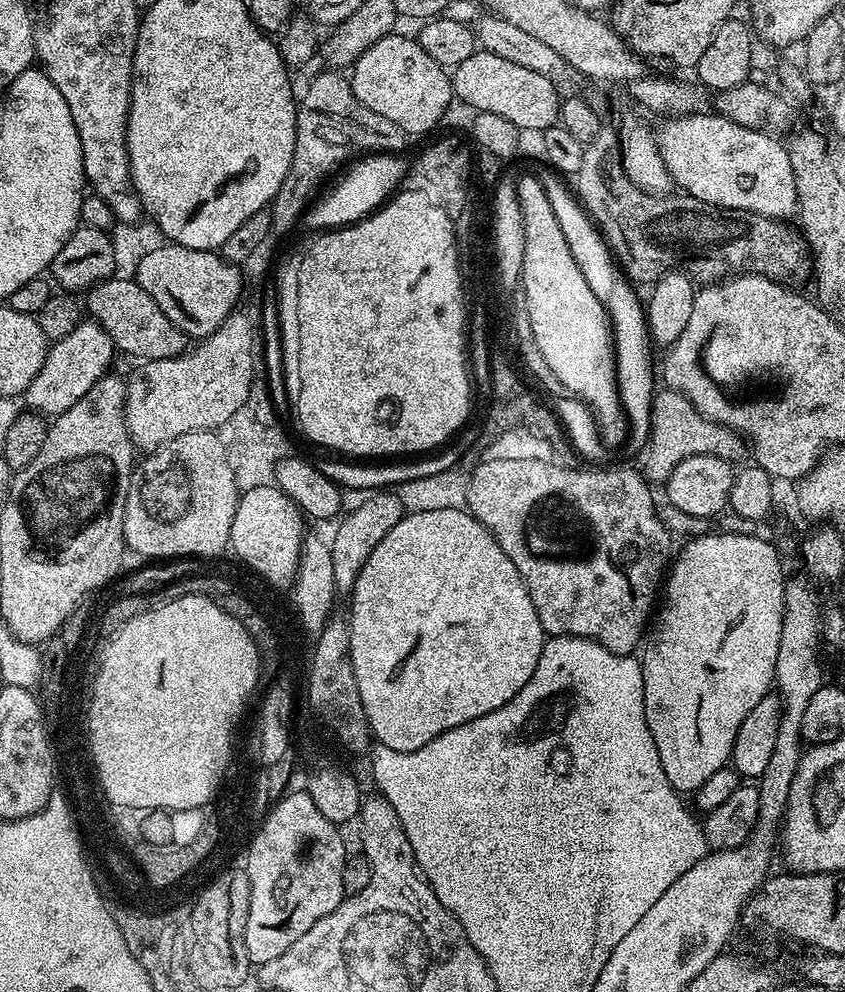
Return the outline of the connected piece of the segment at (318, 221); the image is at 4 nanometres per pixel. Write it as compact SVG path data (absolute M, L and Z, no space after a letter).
M372 153L355 160L341 173L331 186L317 197L302 217L303 227L315 230L331 230L356 223L374 212L398 189L398 185L410 172L410 162L399 153Z

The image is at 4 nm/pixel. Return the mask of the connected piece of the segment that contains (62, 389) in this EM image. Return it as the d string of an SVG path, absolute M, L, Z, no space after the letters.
M92 318L81 319L80 324L74 326L74 330L70 330L70 334L66 334L66 338L55 341L49 347L46 358L42 362L42 370L38 370L34 382L30 382L30 386L24 391L23 403L31 411L45 418L55 418L66 414L66 410L70 410L70 406L74 406L74 402L78 402L78 398L82 398L82 394L86 394L86 390L90 390L90 386L94 386L94 382L109 375L111 368L108 367L112 364L112 354L114 355L113 342L103 326Z

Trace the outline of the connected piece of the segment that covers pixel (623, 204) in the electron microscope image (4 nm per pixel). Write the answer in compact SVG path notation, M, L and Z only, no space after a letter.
M601 123L594 142L584 145L582 166L578 166L574 180L576 180L574 192L580 204L603 233L624 276L637 285L651 286L677 266L701 285L723 280L733 274L759 274L772 280L792 282L788 280L804 280L807 276L809 279L813 271L808 242L793 225L793 229L791 228L791 223L771 220L750 210L719 208L687 194L672 196L673 194L657 194L639 188L630 180L623 168L620 136L615 123Z

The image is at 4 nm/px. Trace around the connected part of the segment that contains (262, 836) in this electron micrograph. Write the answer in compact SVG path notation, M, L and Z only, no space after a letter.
M307 791L281 795L269 807L266 815L259 822L260 829L248 848L248 881L250 882L250 910L246 918L246 954L253 965L259 966L278 958L278 954L290 950L290 945L298 942L318 918L326 918L344 901L342 890L342 866L346 859L344 836L341 829L325 817L314 806Z

